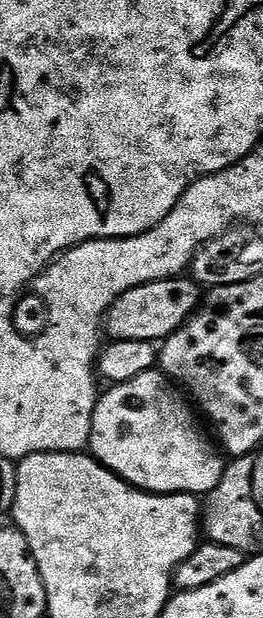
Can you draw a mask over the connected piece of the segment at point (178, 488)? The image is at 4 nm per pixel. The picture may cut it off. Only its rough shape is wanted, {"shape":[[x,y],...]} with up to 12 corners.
{"shape":[[154,369],[96,399],[91,457],[137,490],[207,496],[225,455]]}

